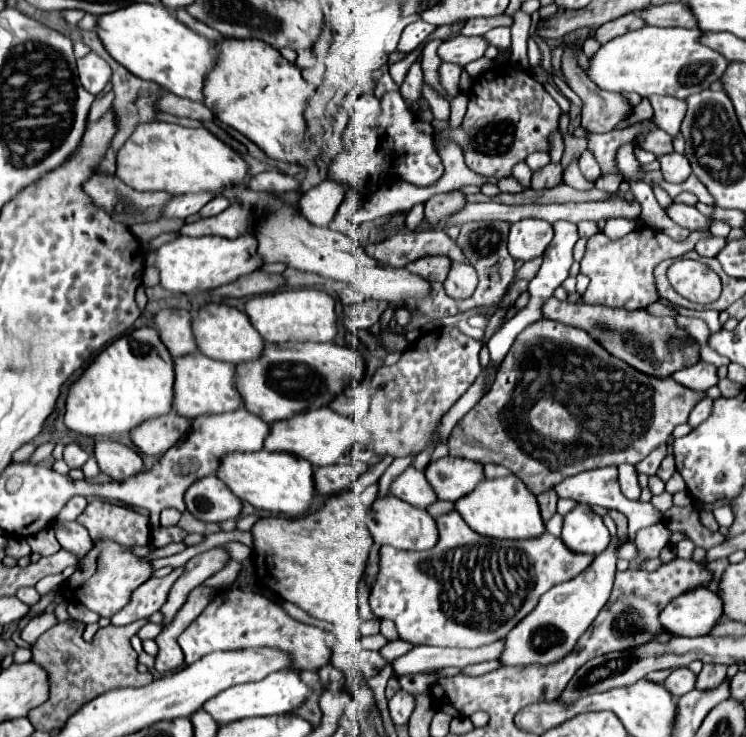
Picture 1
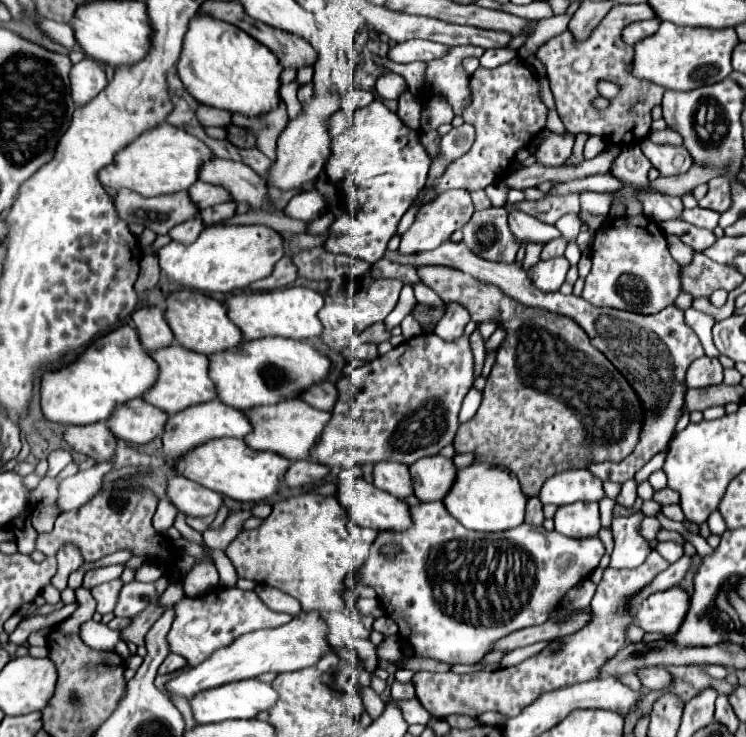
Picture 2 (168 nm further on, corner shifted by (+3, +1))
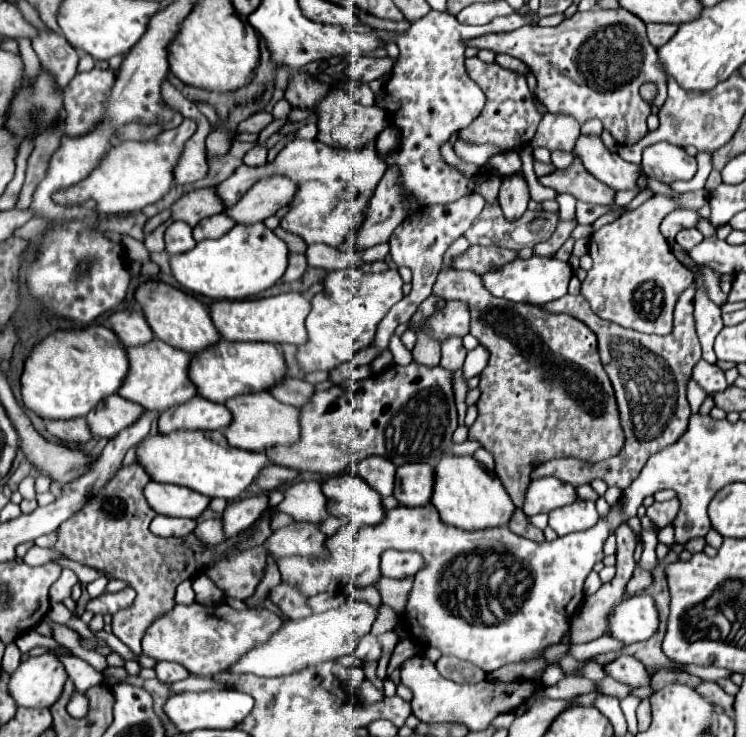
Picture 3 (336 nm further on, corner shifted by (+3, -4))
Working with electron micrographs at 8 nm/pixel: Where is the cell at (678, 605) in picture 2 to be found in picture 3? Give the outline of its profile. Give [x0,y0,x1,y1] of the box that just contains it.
[608,593,658,645]

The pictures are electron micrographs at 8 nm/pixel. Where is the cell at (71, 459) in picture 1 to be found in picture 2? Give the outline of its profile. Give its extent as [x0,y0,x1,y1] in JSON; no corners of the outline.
[46,450,72,478]

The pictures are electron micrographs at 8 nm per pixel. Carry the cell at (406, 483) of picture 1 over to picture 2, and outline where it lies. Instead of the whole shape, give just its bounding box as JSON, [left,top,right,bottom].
[374,462,414,498]

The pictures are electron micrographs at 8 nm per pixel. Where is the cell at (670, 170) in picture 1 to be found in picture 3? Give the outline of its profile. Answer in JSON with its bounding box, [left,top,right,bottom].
[642,141,698,183]

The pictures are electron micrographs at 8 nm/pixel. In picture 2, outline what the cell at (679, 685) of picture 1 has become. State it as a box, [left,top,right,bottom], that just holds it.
[638,668,674,690]

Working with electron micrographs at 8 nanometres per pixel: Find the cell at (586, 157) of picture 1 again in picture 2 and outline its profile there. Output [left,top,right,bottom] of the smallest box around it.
[584,136,606,160]

